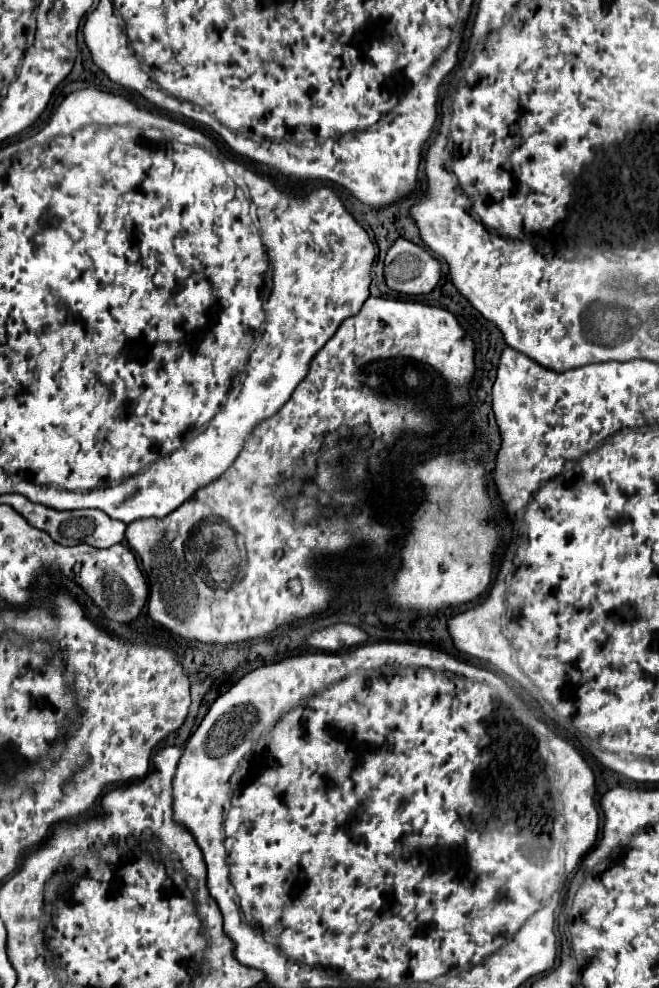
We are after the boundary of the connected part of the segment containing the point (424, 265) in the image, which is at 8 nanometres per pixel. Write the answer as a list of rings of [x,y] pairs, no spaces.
[[[399,238],[385,256],[385,282],[401,294],[429,294],[441,276],[439,262],[421,246]]]

